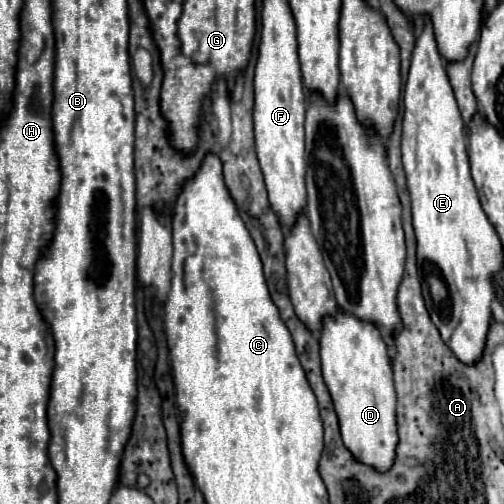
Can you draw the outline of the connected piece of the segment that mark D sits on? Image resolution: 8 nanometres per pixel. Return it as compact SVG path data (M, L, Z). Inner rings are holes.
M338 311L334 319L324 319L320 357L324 383L330 391L346 449L356 461L386 473L396 459L398 431L392 365L380 329L372 323L356 321L356 317L348 317L348 313Z

